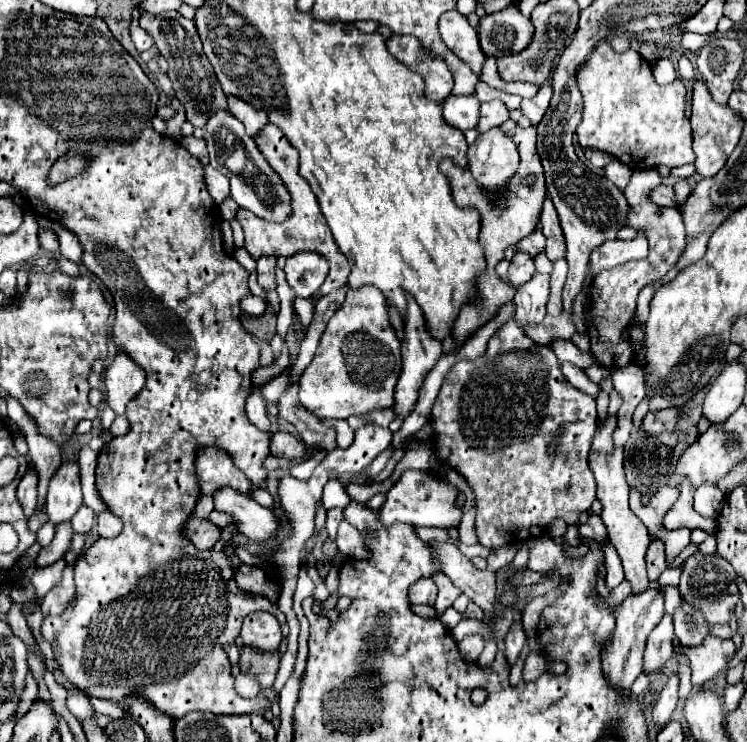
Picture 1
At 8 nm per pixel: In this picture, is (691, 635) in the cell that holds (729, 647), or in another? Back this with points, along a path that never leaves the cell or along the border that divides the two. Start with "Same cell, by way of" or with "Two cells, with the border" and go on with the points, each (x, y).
Two cells, with the border (674, 637), (677, 637), (680, 640), (681, 644), (687, 645), (688, 647), (695, 647), (703, 643), (704, 637), (710, 635)

